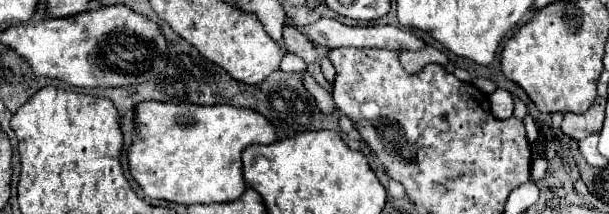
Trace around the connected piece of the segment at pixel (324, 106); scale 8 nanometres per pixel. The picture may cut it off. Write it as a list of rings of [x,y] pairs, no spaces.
[[[303,71],[303,73],[305,73],[303,83],[309,87],[311,95],[317,99],[317,107],[321,107],[321,111],[323,111],[323,113],[333,113],[335,105],[333,105],[333,97],[331,97],[331,93],[329,93],[329,91],[325,91],[323,87],[319,87],[319,85],[315,83],[315,79],[311,77],[311,73],[309,73],[309,71]]]

